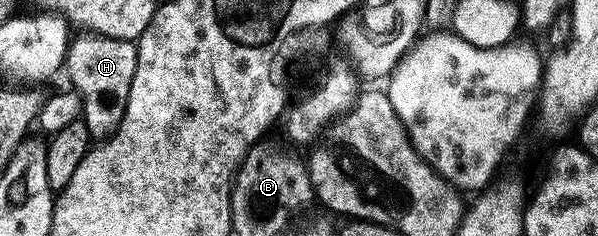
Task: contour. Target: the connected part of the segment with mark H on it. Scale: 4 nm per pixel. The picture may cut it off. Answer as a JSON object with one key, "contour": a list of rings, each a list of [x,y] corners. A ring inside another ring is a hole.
{"contour":[[[82,32],[71,37],[66,48],[64,74],[70,77],[73,93],[82,100],[81,121],[90,130],[91,139],[102,140],[114,133],[124,116],[132,76],[136,76],[138,47],[131,39],[116,38],[101,32]]]}

